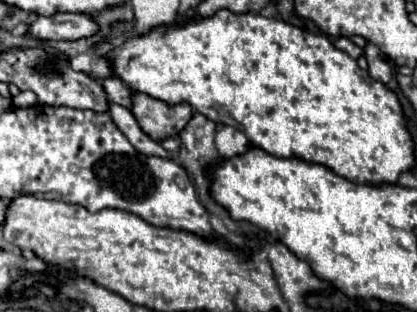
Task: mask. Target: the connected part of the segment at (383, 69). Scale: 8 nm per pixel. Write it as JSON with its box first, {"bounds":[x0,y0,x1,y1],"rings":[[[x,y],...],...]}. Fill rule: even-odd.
{"bounds":[365,44,393,84],"rings":[[[367,44],[367,46],[365,46],[365,58],[367,58],[368,62],[368,73],[371,74],[375,80],[379,80],[379,82],[383,82],[383,84],[389,84],[391,78],[393,78],[393,74],[391,74],[391,64],[389,64],[387,58],[379,52],[379,48],[373,46],[373,44]]]}

